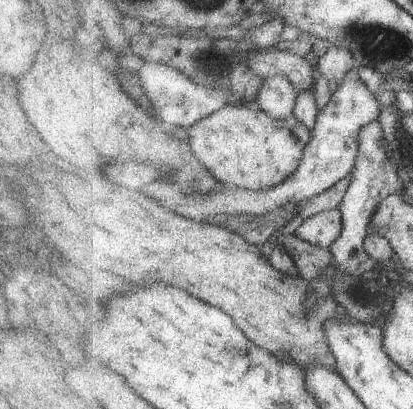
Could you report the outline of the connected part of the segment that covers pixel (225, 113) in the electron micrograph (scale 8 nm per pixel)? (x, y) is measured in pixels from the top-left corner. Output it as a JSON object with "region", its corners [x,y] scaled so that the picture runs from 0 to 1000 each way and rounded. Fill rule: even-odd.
{"region":[[[550,257],[455,313],[462,367],[516,430],[550,455],[651,465],[700,440],[726,408],[755,330],[714,281],[671,293],[622,259]]]}

